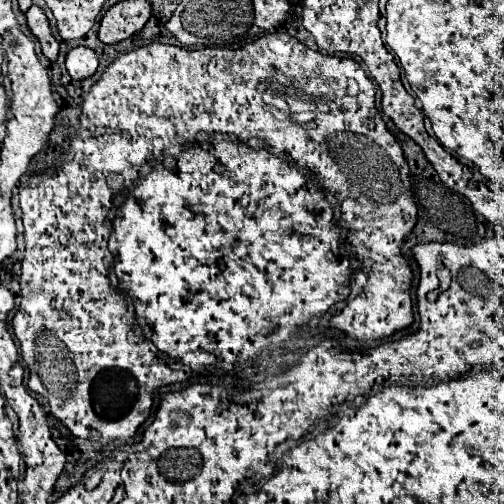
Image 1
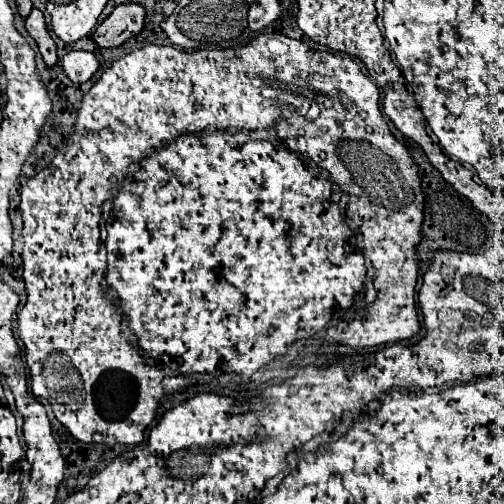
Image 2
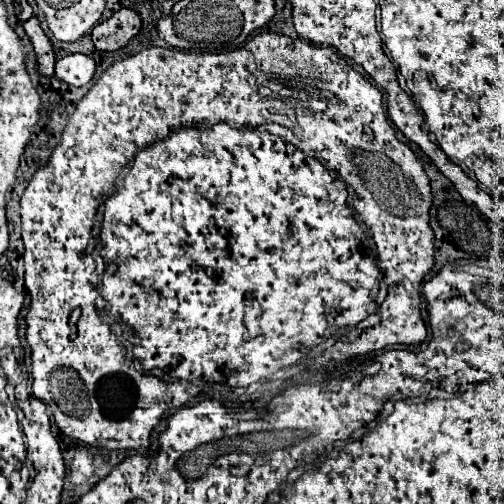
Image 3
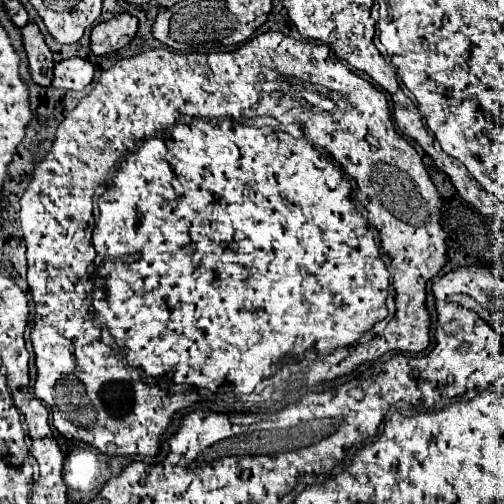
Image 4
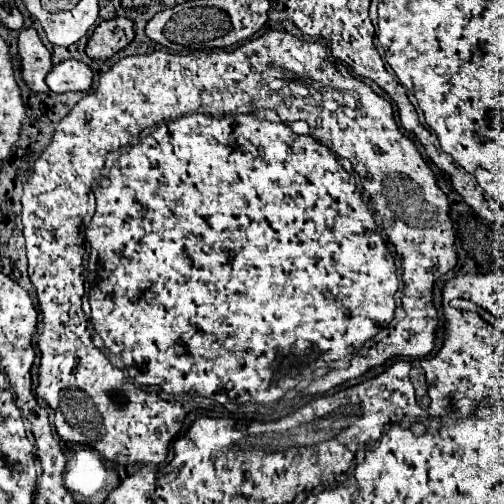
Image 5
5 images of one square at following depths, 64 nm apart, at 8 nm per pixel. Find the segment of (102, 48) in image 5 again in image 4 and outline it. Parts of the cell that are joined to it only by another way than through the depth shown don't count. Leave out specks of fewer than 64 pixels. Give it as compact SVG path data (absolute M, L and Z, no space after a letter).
M118 14L108 22L96 24L90 38L90 48L96 56L104 56L124 48L138 32L138 18L132 14Z

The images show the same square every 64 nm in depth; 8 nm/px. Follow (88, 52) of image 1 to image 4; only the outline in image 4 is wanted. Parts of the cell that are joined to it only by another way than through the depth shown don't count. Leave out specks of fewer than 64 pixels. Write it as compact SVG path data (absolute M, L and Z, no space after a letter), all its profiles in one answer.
M68 58L54 66L52 86L66 90L84 90L94 78L94 66L84 58Z

